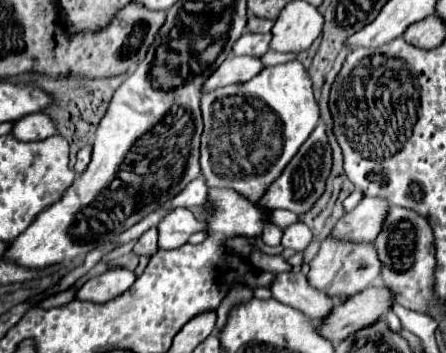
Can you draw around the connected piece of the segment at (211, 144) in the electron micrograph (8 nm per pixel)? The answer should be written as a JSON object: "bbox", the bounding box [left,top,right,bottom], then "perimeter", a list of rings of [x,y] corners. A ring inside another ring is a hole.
{"bbox":[202,61,318,247],"perimeter":[[[290,61],[264,67],[254,79],[238,83],[228,91],[220,89],[220,95],[224,99],[218,99],[218,89],[202,95],[202,175],[208,187],[228,187],[244,195],[262,213],[264,245],[276,247],[280,245],[282,231],[274,225],[272,211],[260,205],[260,199],[318,125],[318,105],[312,95],[312,81],[302,63]]]}

